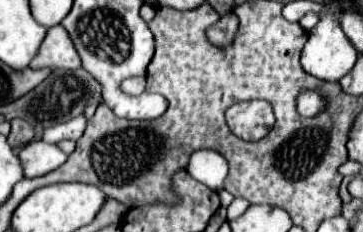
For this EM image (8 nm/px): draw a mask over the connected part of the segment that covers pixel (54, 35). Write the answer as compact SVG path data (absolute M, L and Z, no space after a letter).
M58 24L48 28L48 34L40 46L40 52L30 62L32 68L64 68L64 70L76 70L80 68L80 56L68 36L68 32Z

